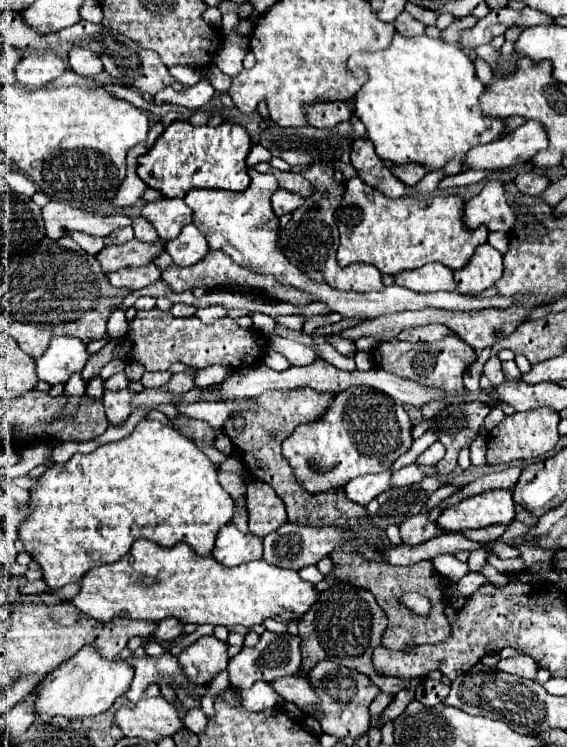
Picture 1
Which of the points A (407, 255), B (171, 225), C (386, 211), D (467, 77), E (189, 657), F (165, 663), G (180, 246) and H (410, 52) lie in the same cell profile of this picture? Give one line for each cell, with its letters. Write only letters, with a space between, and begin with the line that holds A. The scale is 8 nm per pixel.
A C
B
D H
E
F
G

